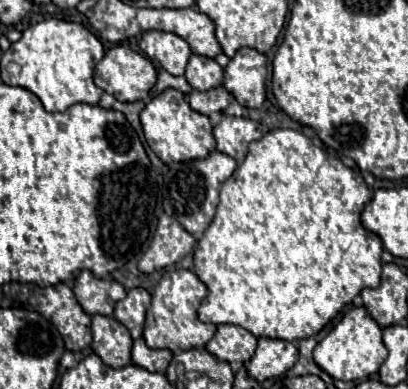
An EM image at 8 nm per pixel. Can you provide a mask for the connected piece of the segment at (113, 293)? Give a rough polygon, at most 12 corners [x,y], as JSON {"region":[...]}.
{"region":[[84,270],[74,296],[90,316],[112,316],[126,290]]}

